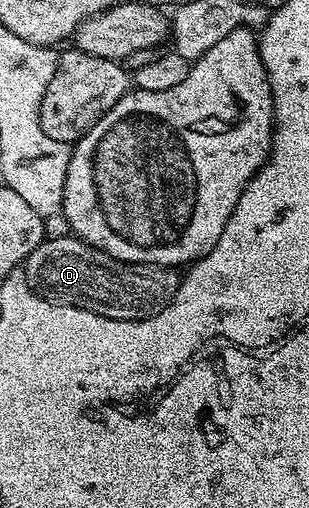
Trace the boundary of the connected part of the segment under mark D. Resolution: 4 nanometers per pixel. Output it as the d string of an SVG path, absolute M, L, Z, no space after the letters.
M70 233L59 235L56 239L51 239L51 237L44 238L43 243L37 245L37 249L33 249L33 253L29 253L29 257L25 261L25 274L27 277L27 284L32 287L40 297L49 300L50 303L64 303L70 307L86 309L87 311L92 311L98 315L104 315L110 319L148 319L157 313L161 313L173 301L173 297L179 288L179 280L181 278L180 272L174 267L162 267L156 263L126 263L117 257L113 257L109 253L105 253L101 249L97 249L93 245L89 245L84 239L76 239L75 236Z

